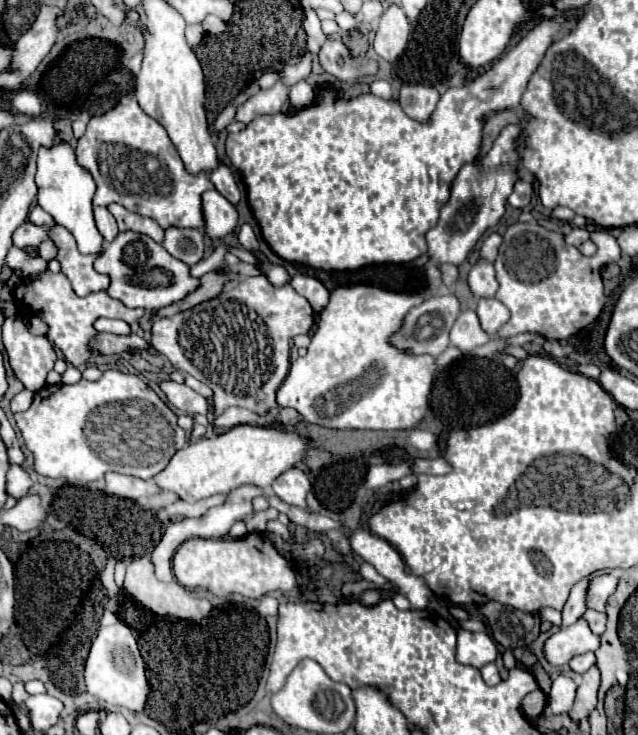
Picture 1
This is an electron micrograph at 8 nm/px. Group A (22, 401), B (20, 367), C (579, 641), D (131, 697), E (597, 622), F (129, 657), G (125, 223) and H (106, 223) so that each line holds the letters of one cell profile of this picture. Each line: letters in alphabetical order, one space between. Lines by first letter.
A
B
C
D F
E
G
H

